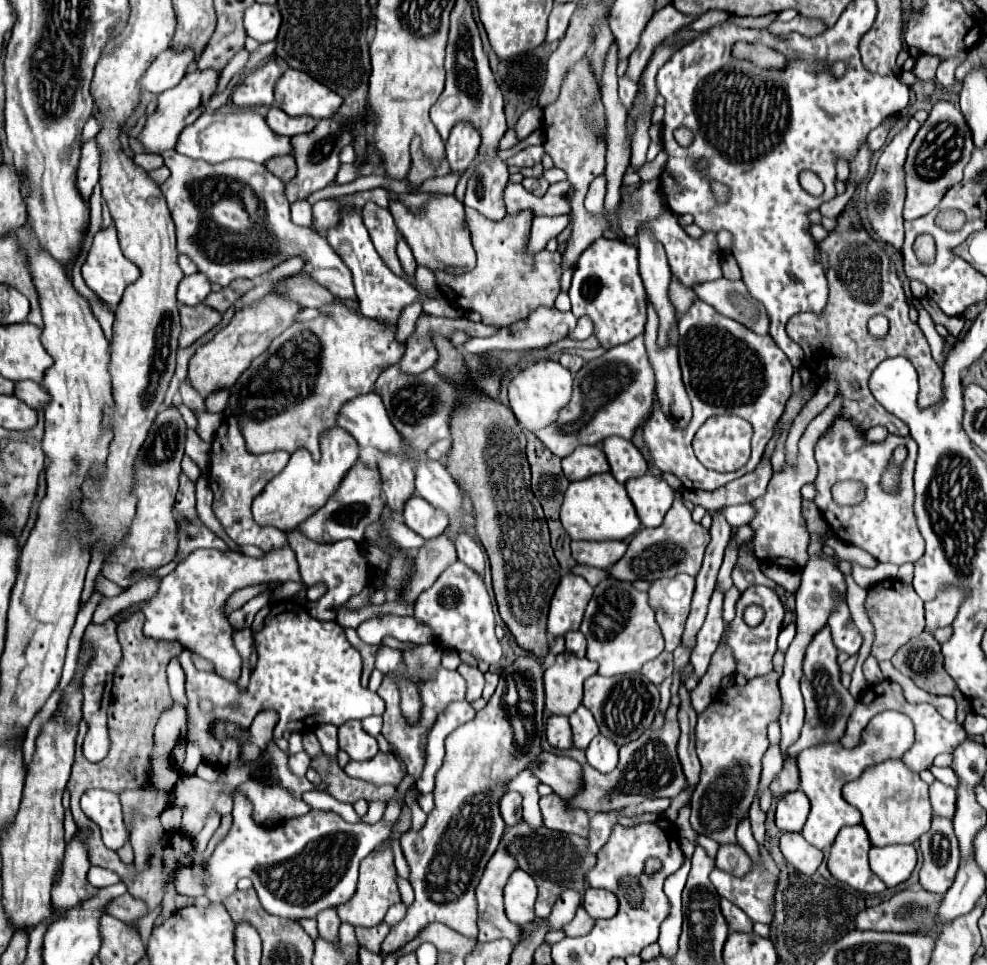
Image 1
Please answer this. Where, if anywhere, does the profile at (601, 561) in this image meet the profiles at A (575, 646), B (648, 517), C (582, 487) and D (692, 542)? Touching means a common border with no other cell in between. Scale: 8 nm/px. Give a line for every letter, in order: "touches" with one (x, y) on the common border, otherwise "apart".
A: apart
B: apart
C: touches (597, 540)
D: touches (619, 558)

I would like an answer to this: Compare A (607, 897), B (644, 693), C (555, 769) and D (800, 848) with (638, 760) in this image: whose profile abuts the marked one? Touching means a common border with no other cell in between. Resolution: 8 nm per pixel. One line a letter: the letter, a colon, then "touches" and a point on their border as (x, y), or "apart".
A: apart
B: touches (635, 738)
C: touches (581, 784)
D: apart

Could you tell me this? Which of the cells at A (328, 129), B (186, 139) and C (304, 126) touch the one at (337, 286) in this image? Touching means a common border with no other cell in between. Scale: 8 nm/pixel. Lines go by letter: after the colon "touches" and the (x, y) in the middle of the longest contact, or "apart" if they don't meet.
A: touches (286, 194)
B: touches (217, 162)
C: apart

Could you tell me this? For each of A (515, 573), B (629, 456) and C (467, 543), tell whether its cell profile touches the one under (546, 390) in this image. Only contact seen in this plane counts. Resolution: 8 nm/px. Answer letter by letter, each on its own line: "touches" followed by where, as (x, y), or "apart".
A: touches (516, 419)
B: apart
C: apart

